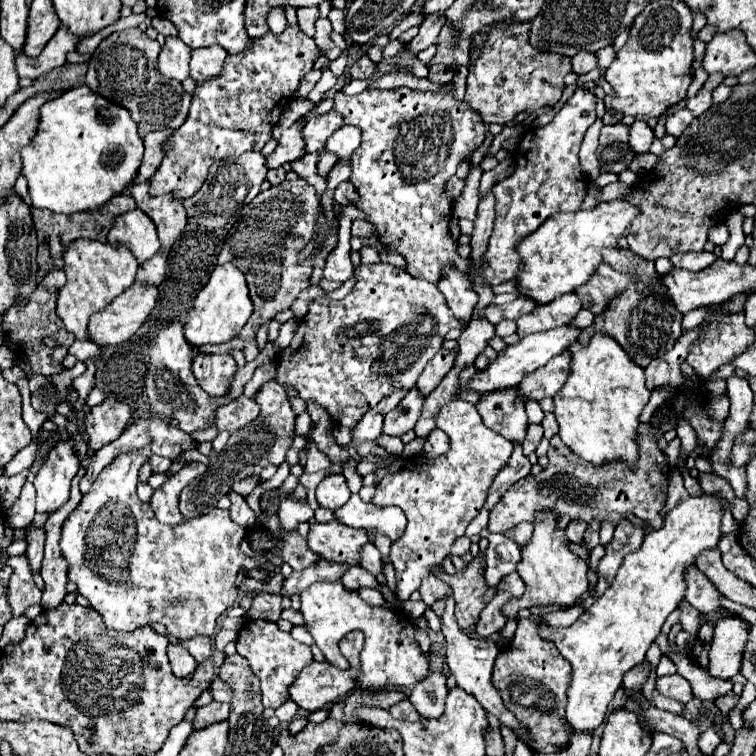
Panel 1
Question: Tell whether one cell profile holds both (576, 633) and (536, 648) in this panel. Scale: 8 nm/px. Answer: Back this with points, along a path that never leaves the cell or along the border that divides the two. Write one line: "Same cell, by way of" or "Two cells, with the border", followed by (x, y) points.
Two cells, with the border (540, 624), (538, 633), (541, 635), (541, 638), (553, 642), (554, 647), (557, 647), (561, 656), (569, 662), (570, 678)

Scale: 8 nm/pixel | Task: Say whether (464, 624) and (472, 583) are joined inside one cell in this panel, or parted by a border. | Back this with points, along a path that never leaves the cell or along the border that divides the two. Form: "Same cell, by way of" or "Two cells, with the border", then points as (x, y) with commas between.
Same cell, by way of (462, 611)

